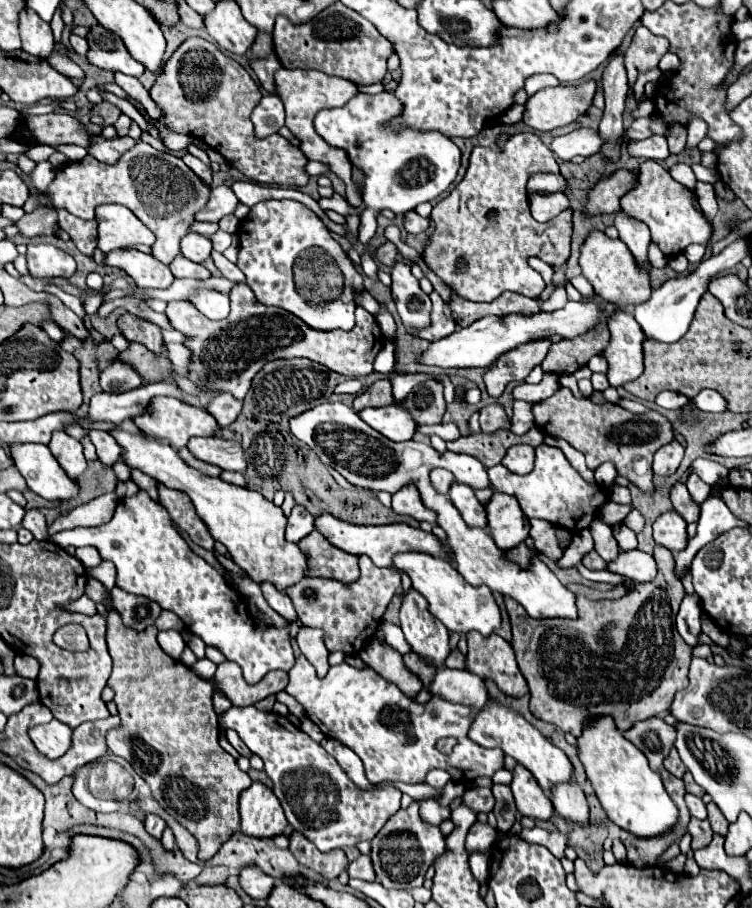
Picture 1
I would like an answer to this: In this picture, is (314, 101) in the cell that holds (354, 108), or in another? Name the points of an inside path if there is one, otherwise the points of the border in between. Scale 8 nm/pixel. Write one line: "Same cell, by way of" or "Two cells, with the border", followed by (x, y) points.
Two cells, with the border (352, 168), (345, 151), (327, 145), (317, 135), (313, 119), (321, 109), (342, 107), (350, 98), (357, 95), (358, 92)

